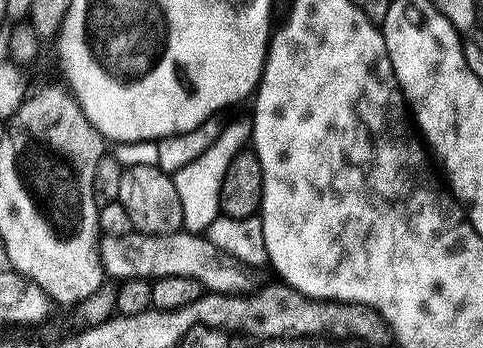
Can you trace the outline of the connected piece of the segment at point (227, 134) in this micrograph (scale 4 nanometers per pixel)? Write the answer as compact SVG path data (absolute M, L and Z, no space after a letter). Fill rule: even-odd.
M250 115L243 116L240 120L228 123L222 134L201 154L201 158L193 158L189 166L185 166L180 172L174 173L173 179L177 186L177 195L181 197L181 210L183 211L183 228L196 234L206 233L216 218L219 217L219 199L221 198L221 182L225 178L225 170L229 170L229 162L239 152L248 147L253 136L253 120Z

